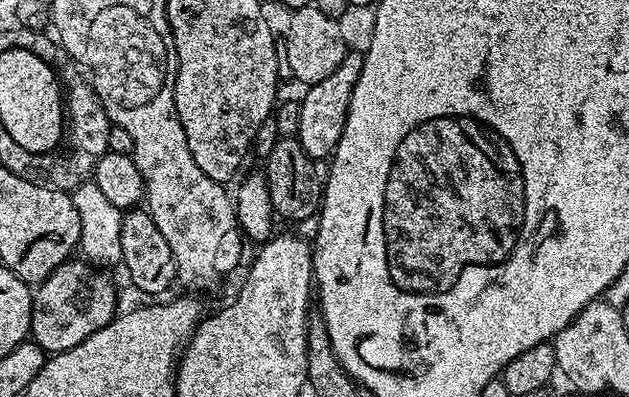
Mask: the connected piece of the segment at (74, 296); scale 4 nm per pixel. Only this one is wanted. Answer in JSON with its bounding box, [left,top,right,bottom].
[30,262,117,353]

